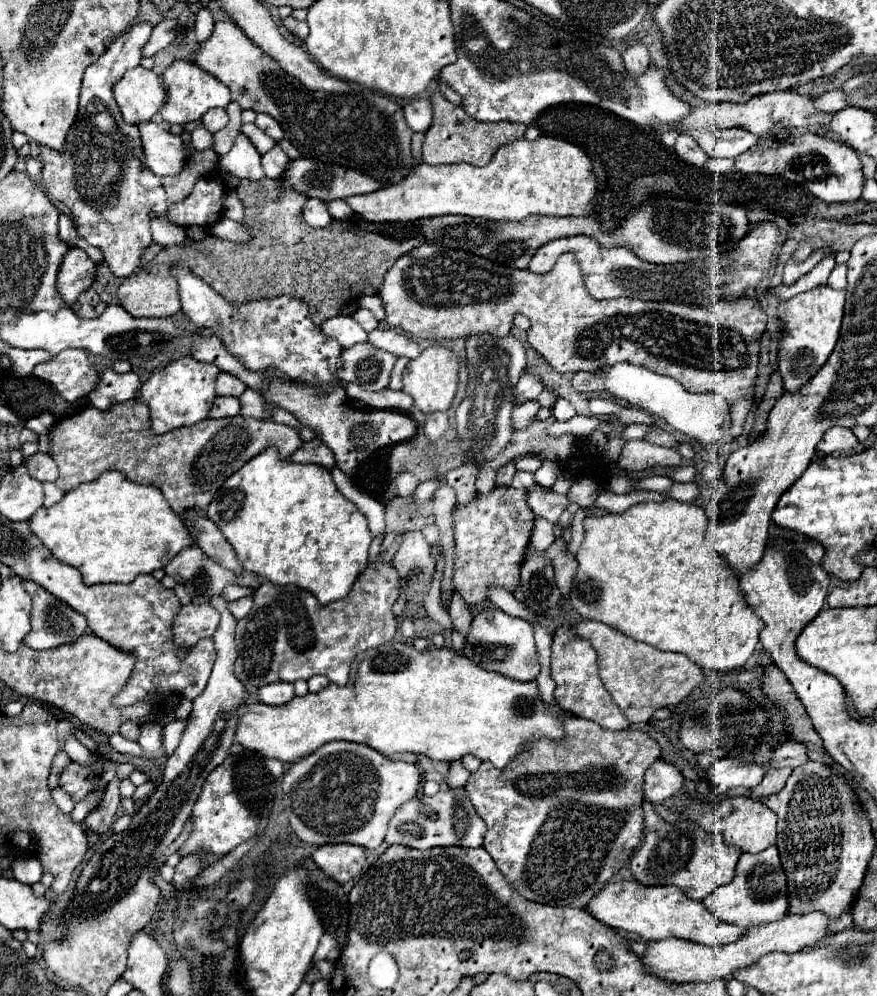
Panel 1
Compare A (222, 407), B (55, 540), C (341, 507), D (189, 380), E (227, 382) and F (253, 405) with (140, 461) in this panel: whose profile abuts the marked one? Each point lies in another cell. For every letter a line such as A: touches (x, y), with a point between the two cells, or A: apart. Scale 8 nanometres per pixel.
A: touches (223, 417)
B: touches (131, 481)
C: touches (243, 465)
D: touches (170, 429)
E: apart
F: touches (250, 417)

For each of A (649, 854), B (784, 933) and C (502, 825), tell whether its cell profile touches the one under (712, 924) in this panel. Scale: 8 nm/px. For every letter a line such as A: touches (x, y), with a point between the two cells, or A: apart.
A: touches (668, 885)
B: touches (699, 941)
C: touches (596, 895)

